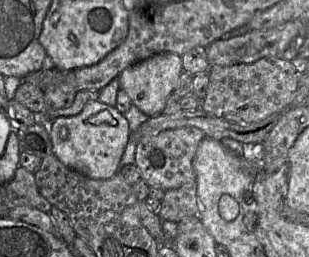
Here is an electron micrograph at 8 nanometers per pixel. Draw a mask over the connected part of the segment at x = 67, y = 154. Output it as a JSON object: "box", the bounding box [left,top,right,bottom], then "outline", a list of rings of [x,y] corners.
{"box":[49,100,132,179],"outline":[[[98,100],[88,102],[75,116],[58,117],[49,125],[53,155],[67,167],[92,179],[109,179],[118,167],[132,133],[124,114]]]}

